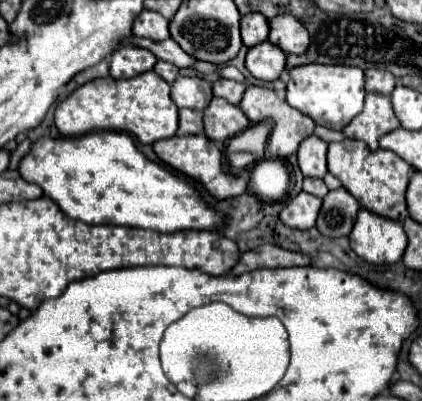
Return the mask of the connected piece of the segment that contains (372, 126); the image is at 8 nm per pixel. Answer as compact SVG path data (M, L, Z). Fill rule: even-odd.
M366 94L364 110L348 126L344 126L344 136L364 140L370 150L378 150L380 136L396 130L400 122L394 116L390 96Z

